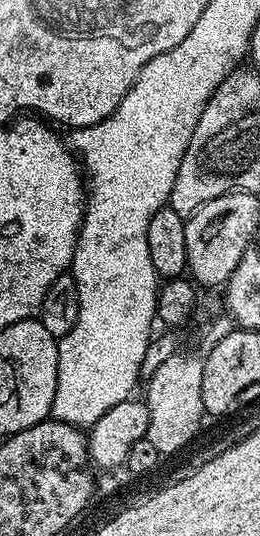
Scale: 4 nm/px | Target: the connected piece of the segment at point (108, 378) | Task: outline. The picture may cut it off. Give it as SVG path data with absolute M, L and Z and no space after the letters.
M153 63L142 67L137 79L126 93L118 107L98 124L90 127L73 129L67 134L66 144L73 154L82 162L83 172L86 174L86 200L84 203L84 222L80 225L80 234L74 247L70 272L74 283L78 287L78 319L70 331L58 341L58 383L54 387L54 403L51 416L55 420L77 427L90 427L110 411L110 407L118 407L118 403L129 400L136 389L136 381L141 380L140 368L142 359L146 359L146 349L152 341L154 330L152 321L157 320L156 295L158 292L158 278L154 271L154 263L150 263L150 243L146 239L146 227L150 227L150 219L154 219L154 211L169 204L174 191L174 179L178 179L178 167L182 167L182 156L189 146L190 138L201 118L201 109L176 109L176 81L164 81L164 63Z

